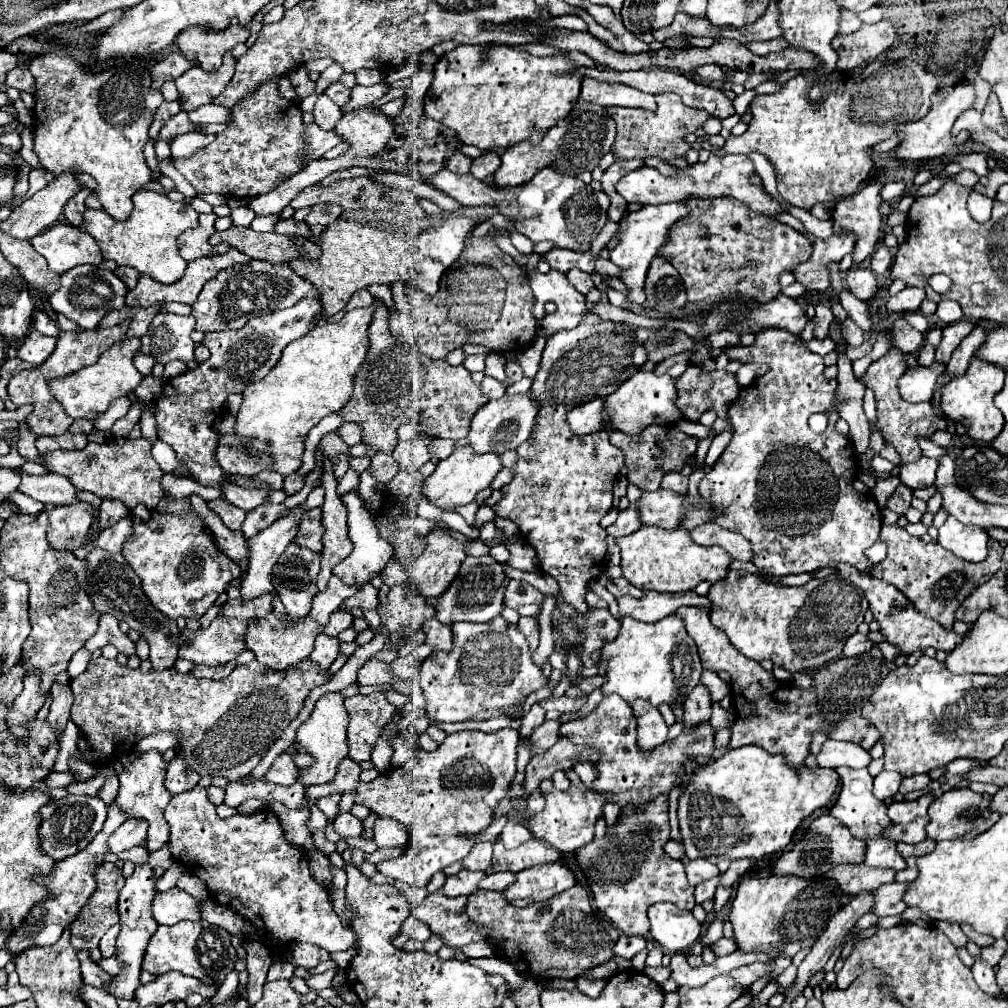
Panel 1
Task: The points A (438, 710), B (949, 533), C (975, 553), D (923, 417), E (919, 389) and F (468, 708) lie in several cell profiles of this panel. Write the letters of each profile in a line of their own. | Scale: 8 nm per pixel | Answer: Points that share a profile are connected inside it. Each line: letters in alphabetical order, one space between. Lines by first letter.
A F
B C
D
E

